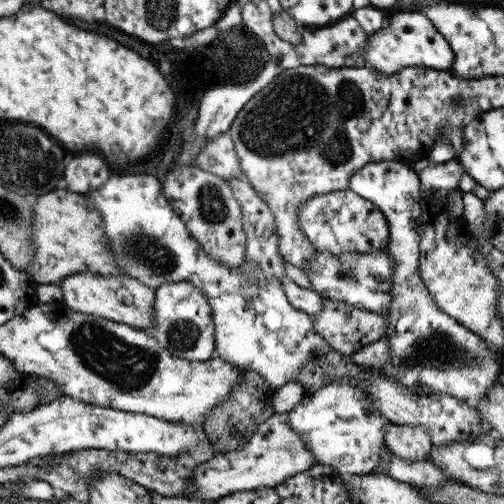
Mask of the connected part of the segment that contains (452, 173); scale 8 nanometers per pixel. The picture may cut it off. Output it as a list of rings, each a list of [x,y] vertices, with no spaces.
[[[457,160],[444,163],[428,164],[428,168],[422,168],[418,173],[423,192],[428,196],[444,198],[448,192],[458,188],[458,182],[465,172],[462,164]]]

